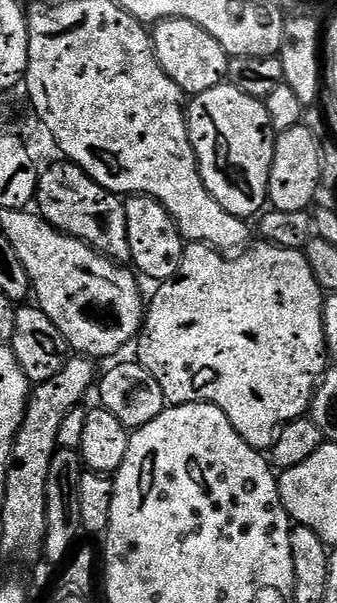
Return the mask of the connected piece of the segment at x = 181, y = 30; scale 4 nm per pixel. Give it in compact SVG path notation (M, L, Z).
M179 17L157 22L152 29L154 54L158 57L160 67L182 89L183 94L197 95L227 80L226 68L230 57L204 27Z

